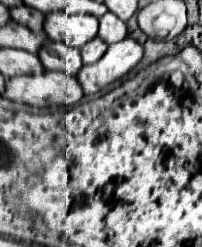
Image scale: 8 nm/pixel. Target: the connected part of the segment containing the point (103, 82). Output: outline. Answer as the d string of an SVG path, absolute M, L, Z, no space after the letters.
M132 37L108 45L106 53L92 65L82 65L76 79L80 81L84 95L96 95L100 89L120 79L142 59L142 45Z

